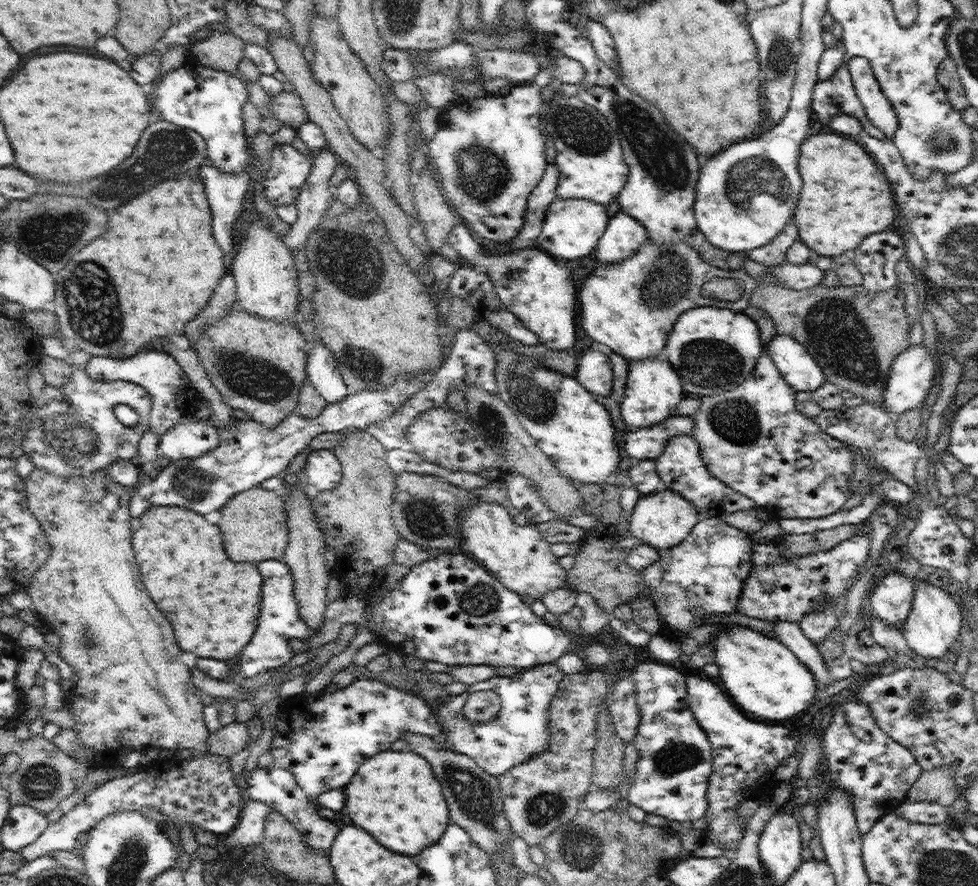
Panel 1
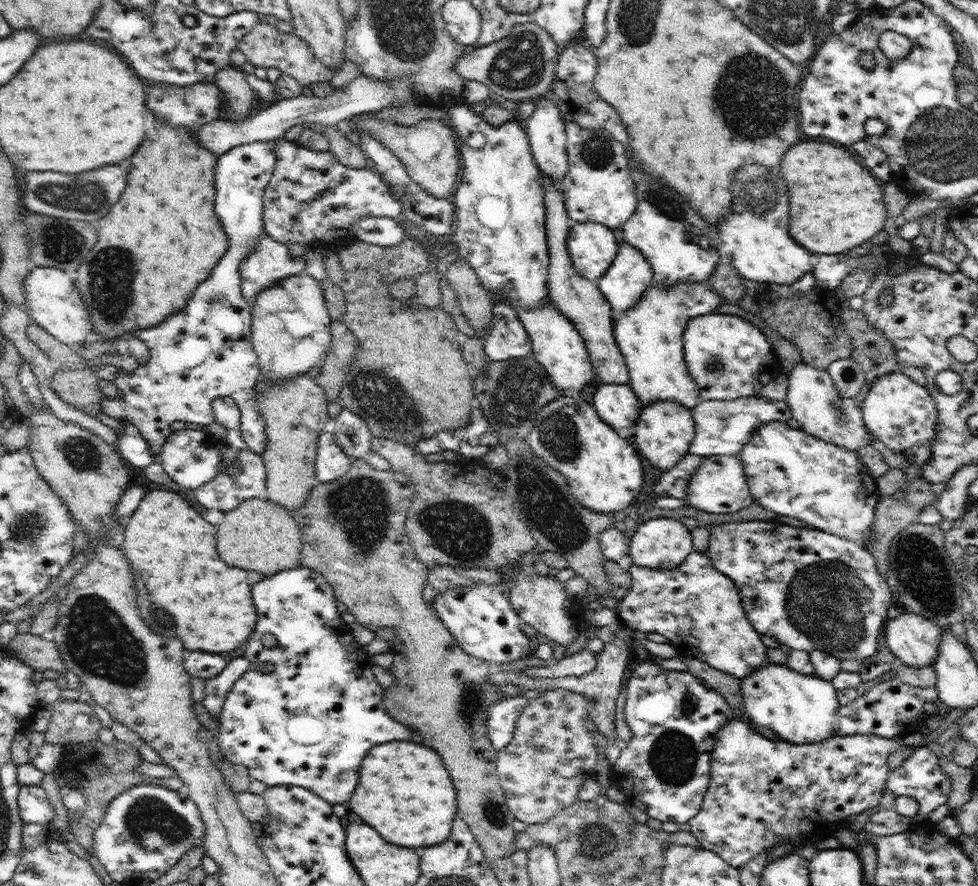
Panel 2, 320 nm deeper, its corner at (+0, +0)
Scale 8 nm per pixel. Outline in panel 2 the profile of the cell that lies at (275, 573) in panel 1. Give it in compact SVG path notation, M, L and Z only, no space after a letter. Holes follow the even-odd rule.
M298 566L290 570L283 570L277 572L272 576L262 578L258 584L252 586L252 600L256 604L256 612L258 612L258 622L254 632L248 638L248 650L245 650L244 658L250 662L250 669L238 679L234 686L230 689L226 700L224 701L220 716L220 732L218 732L218 739L220 739L220 748L224 758L232 764L243 764L248 769L248 774L252 780L260 780L267 786L276 785L294 785L311 790L320 798L324 798L330 804L344 804L352 798L356 786L358 786L358 770L360 764L364 760L364 756L372 746L384 744L392 741L404 741L412 738L412 728L408 727L395 718L384 708L384 694L383 689L372 674L372 659L365 650L364 646L359 645L355 641L354 636L347 624L342 620L341 614L335 606L335 594L333 586L328 584L323 574L317 570L312 570L308 567ZM265 634L270 634L275 637L277 643L271 649L264 647L261 640ZM262 663L270 664L274 667L273 672L264 674L257 670L257 666Z

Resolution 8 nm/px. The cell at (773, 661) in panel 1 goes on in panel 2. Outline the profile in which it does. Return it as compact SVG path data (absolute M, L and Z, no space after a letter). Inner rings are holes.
M766 662L766 667L740 680L740 691L744 718L753 726L768 727L781 741L796 745L814 744L834 735L840 704L832 681L800 674L787 664Z

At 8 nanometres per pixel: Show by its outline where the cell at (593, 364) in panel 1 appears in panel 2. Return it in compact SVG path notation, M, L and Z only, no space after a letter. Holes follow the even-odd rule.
M604 384L597 388L594 408L617 433L631 438L643 404L636 398L629 384Z

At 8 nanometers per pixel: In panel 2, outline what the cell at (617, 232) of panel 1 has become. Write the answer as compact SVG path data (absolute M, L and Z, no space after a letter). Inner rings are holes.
M627 242L618 244L614 263L596 282L612 309L613 318L630 310L654 283L650 264Z

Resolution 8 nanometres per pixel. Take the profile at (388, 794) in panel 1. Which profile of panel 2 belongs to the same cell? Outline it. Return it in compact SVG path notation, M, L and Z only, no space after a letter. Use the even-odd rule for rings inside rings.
M392 741L372 746L364 756L360 766L360 784L350 798L352 810L374 830L382 834L386 842L398 846L434 846L444 842L452 830L452 820L456 816L456 788L450 780L448 770L442 764L442 758L432 750L416 742Z

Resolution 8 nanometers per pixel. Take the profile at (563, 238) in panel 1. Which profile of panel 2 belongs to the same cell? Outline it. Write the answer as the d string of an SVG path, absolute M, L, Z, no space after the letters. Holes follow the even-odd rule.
M572 222L566 248L576 272L593 282L606 274L618 253L614 231L597 222Z

